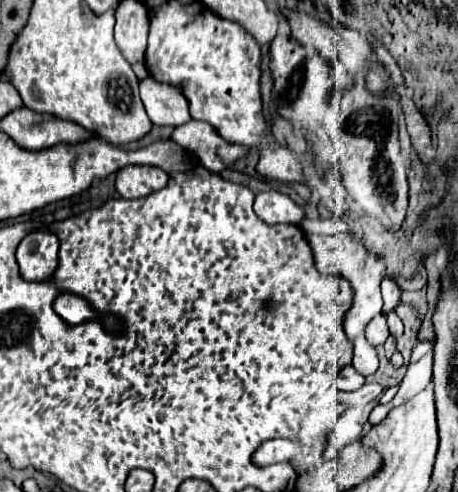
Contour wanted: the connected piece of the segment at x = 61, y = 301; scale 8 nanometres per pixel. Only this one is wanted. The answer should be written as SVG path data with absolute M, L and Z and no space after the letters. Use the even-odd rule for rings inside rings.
M58 294L54 300L54 310L70 324L80 324L80 322L88 322L90 318L98 320L98 310L94 312L94 308L76 294Z

